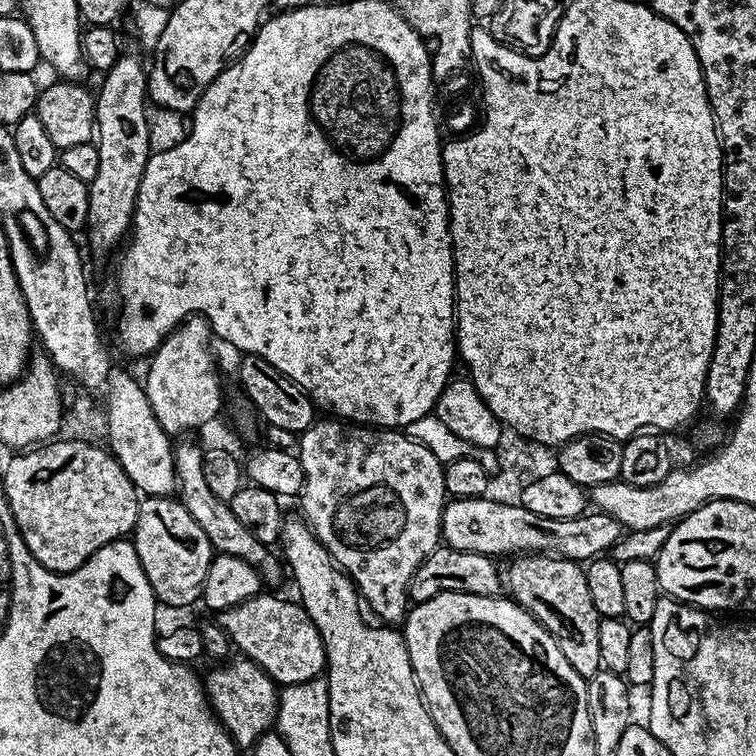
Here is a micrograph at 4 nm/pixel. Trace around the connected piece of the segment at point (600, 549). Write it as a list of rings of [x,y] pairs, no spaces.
[[[483,496],[466,498],[465,500],[449,499],[442,513],[442,540],[447,547],[457,548],[463,552],[477,552],[483,556],[500,558],[503,552],[515,554],[547,554],[562,556],[577,562],[589,562],[597,557],[603,557],[610,548],[614,547],[622,537],[622,527],[609,512],[599,510],[585,511],[578,518],[542,518],[521,504],[503,504],[490,501]]]

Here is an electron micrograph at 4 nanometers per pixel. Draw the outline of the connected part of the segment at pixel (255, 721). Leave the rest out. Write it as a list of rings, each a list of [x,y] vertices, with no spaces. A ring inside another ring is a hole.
[[[237,659],[217,663],[220,665],[208,677],[205,675],[202,683],[216,719],[227,730],[237,748],[248,750],[275,725],[278,685],[252,660]]]

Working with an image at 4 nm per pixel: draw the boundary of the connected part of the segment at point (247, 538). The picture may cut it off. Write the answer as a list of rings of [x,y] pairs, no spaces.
[[[188,438],[181,439],[179,442],[181,444],[177,443],[172,453],[176,467],[176,486],[178,499],[186,506],[190,518],[194,518],[194,522],[198,522],[198,526],[202,526],[206,538],[210,538],[213,549],[219,555],[242,558],[247,564],[256,568],[265,585],[279,585],[282,580],[280,578],[281,557],[277,553],[275,556],[269,545],[258,542],[258,538],[254,538],[254,534],[250,534],[250,530],[246,530],[246,526],[242,526],[242,522],[238,522],[238,518],[234,518],[234,510],[229,501],[214,498],[214,493],[206,483],[206,473],[202,471],[204,448],[201,445],[191,444]]]

